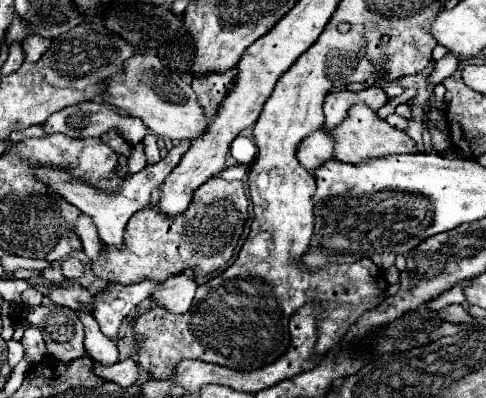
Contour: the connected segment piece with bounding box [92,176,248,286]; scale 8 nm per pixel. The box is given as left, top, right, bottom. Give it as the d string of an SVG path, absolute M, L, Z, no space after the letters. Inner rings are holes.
M214 176L194 192L192 206L178 220L164 216L156 206L136 212L126 226L124 246L104 246L102 258L92 262L92 272L108 282L120 282L124 286L142 278L164 282L188 266L196 270L196 276L206 276L228 264L246 220L248 198L242 180L228 182Z

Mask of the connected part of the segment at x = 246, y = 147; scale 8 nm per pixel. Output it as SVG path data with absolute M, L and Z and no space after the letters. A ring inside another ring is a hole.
M238 136L232 146L230 146L230 154L234 156L236 162L240 164L250 164L256 156L256 146L252 142L252 138L246 138L246 136Z

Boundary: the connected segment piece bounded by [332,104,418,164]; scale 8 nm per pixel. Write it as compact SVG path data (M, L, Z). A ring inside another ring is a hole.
M356 104L350 112L348 118L332 130L332 134L336 136L336 158L348 164L362 164L364 160L370 158L380 158L380 156L392 156L392 154L416 154L418 148L414 144L414 140L402 132L392 128L386 120L378 118L376 112L372 112L368 106L364 104Z

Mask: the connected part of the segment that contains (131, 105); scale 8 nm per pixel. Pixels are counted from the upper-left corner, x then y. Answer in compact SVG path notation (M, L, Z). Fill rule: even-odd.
M156 54L132 56L124 64L124 72L112 76L106 84L108 90L102 96L104 102L124 110L128 116L140 118L156 136L164 140L194 142L208 130L210 118L204 116L198 96L194 94L190 84L178 74L170 72L166 66L162 66Z

